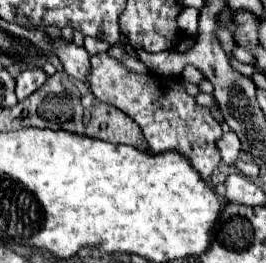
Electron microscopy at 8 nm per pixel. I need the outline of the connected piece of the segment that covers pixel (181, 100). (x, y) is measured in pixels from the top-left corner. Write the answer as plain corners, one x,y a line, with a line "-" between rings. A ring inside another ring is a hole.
105,51
91,55
91,73
87,75
87,81
91,93
99,101
121,109
135,123
139,123
153,153
181,151
191,163
195,163
195,169
203,175
203,179
211,177
211,173
221,161
215,143
219,141
223,131
221,125
213,119
211,109
197,105
195,97
191,97
185,91
181,75
159,77
155,73
145,73
145,75
133,73
119,59
111,57

